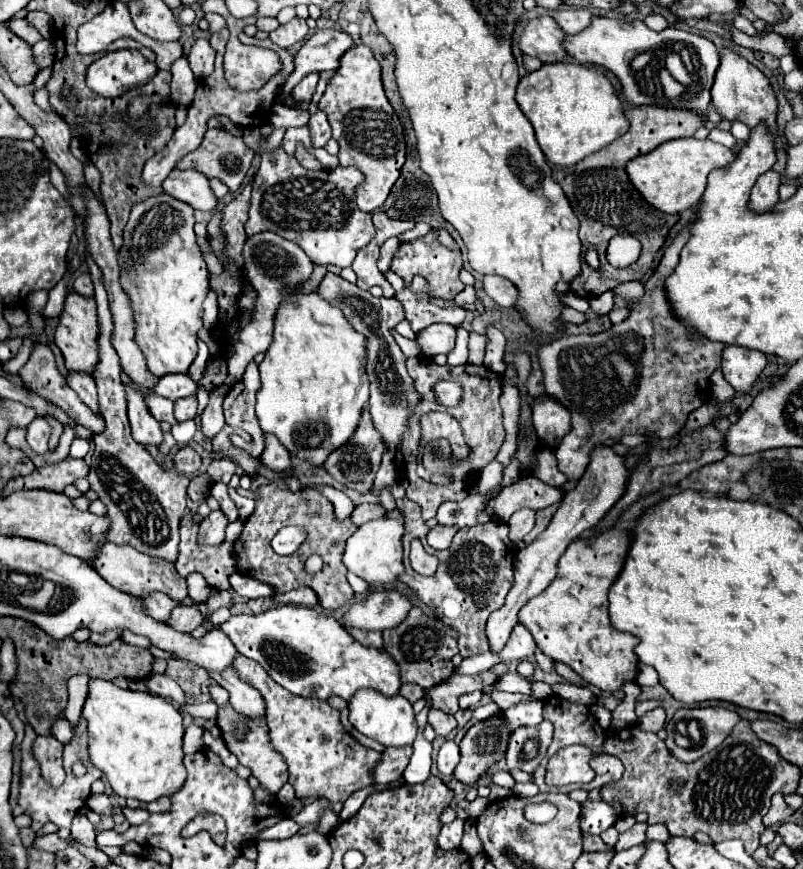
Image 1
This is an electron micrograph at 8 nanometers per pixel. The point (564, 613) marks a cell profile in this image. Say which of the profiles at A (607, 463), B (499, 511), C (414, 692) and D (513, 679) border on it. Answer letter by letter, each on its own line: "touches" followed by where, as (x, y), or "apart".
A: touches (551, 581)
B: apart
C: apart
D: apart

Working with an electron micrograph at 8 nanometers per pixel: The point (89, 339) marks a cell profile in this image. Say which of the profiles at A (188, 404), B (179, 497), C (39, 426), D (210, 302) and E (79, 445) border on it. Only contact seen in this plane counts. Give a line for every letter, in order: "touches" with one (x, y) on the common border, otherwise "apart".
A: apart
B: touches (98, 335)
C: apart
D: apart
E: apart

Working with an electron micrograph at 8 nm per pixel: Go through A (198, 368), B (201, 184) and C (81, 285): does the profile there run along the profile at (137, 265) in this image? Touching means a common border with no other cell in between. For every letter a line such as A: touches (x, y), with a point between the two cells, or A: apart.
A: touches (194, 356)
B: touches (179, 199)
C: apart

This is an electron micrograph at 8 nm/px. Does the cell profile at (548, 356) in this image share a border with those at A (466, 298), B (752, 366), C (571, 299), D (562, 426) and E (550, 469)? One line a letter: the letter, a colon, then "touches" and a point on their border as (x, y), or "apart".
A: apart
B: touches (721, 356)
C: apart
D: touches (565, 410)
E: touches (558, 466)

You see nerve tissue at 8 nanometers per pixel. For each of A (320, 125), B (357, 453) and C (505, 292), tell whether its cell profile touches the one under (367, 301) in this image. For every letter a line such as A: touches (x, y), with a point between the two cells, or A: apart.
A: apart
B: touches (376, 428)
C: apart

